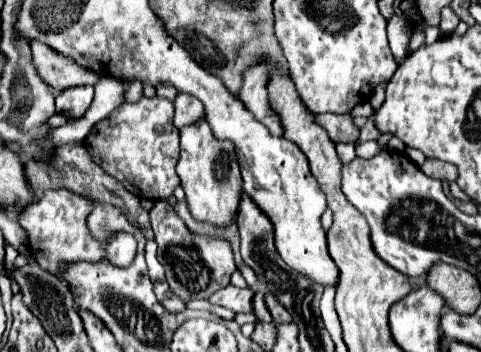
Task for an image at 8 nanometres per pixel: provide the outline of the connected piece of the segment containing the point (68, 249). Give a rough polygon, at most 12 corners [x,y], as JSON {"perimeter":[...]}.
{"perimeter":[[45,192],[25,208],[35,262],[57,272],[63,262],[111,260],[129,266],[137,240],[115,232],[91,236],[93,200]]}

